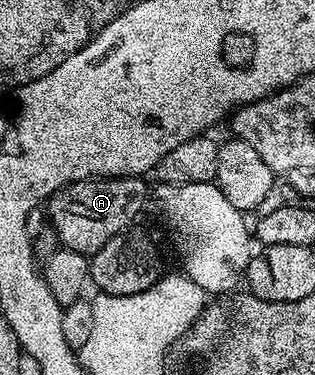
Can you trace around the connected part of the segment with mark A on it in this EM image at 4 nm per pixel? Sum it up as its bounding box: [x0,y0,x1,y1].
[46,176,150,256]

